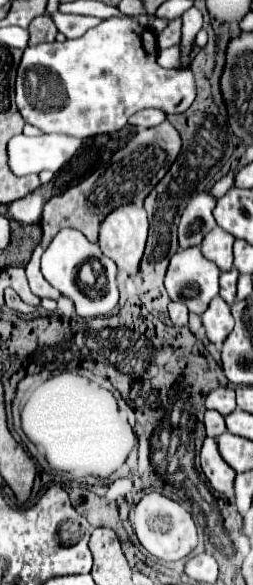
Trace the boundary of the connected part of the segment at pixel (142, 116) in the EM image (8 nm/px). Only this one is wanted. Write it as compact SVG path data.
M145 108L145 110L139 110L137 114L133 114L133 116L129 118L129 122L131 122L133 126L145 126L145 128L149 128L149 126L161 124L165 118L167 118L167 116L165 116L163 110Z

